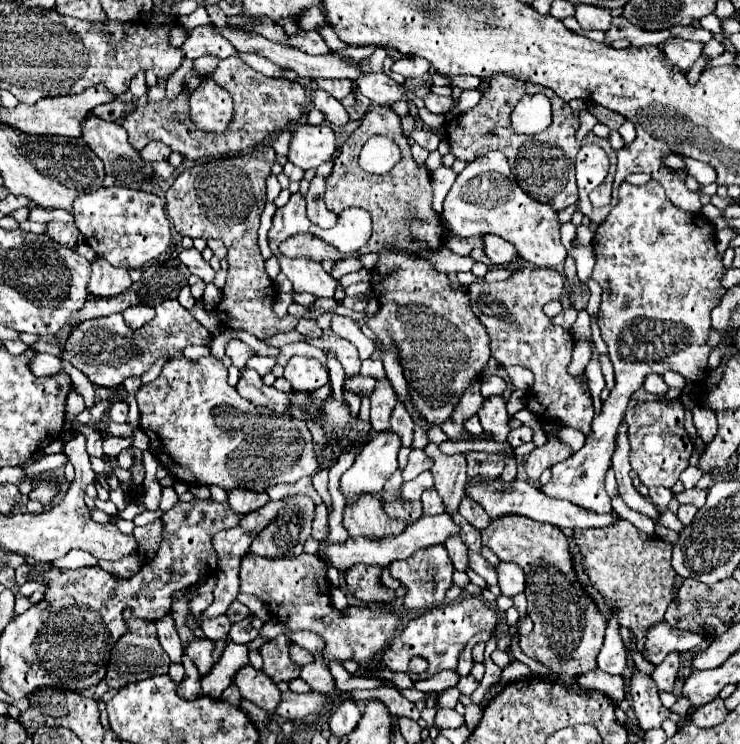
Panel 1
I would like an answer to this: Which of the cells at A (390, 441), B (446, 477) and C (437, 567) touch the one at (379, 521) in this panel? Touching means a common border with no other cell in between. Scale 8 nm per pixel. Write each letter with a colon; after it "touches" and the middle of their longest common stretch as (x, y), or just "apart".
A: touches (361, 495)
B: apart
C: apart

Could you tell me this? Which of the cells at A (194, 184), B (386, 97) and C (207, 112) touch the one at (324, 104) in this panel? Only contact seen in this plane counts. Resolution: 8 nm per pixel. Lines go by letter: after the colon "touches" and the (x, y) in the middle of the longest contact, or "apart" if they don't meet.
A: apart
B: apart
C: apart

